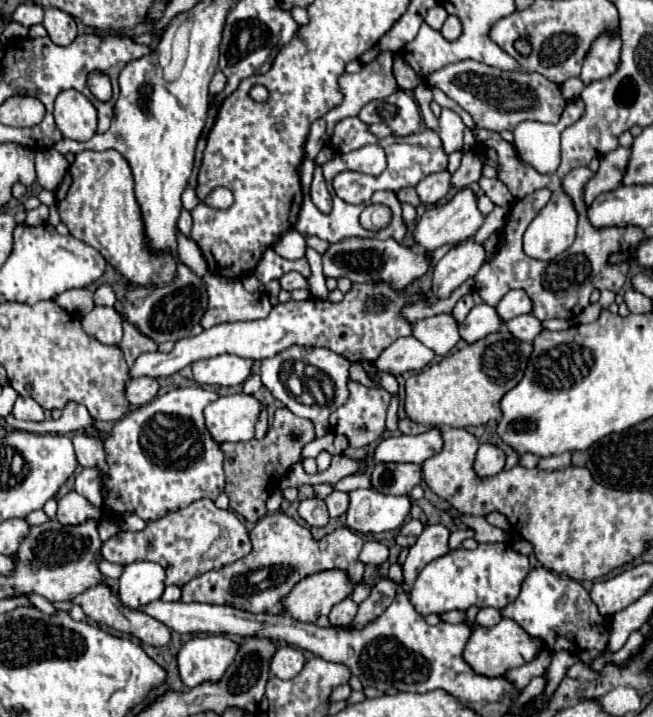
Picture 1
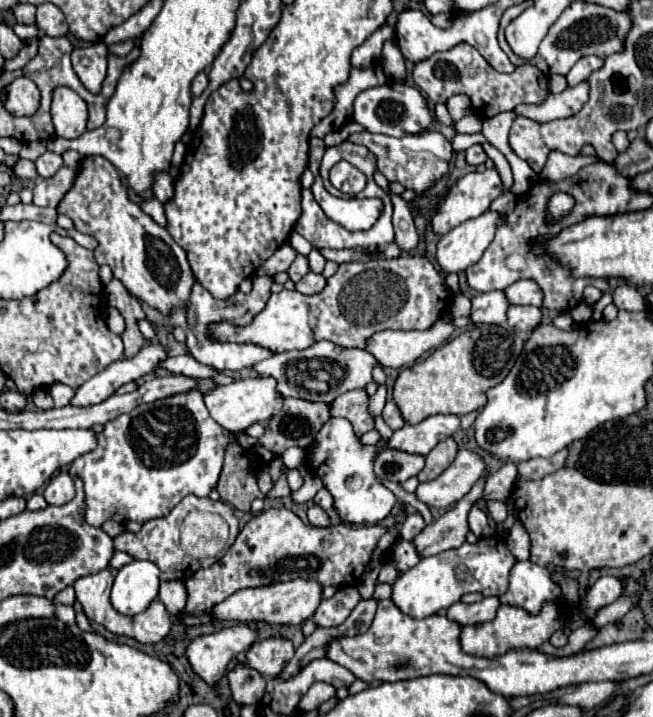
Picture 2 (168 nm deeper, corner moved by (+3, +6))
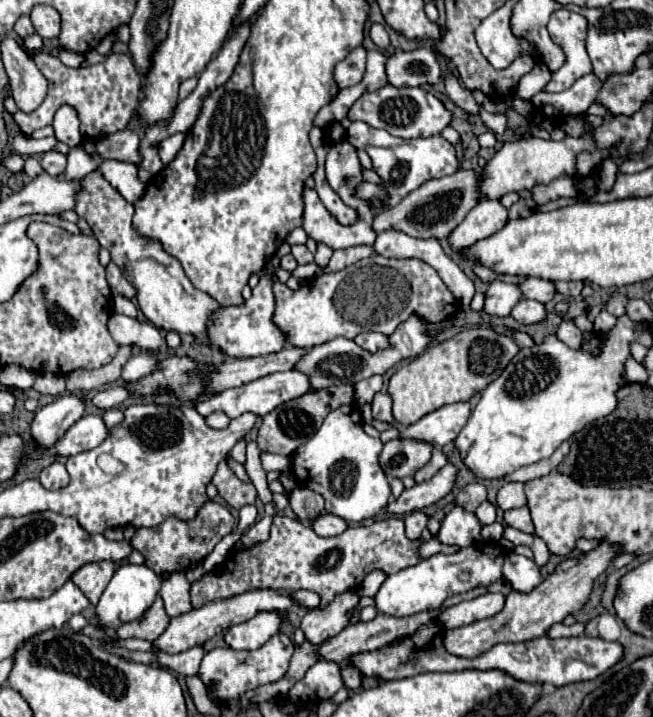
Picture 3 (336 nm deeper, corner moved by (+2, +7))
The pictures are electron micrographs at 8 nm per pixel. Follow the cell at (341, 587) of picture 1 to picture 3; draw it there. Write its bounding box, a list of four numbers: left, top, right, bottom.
[152,590,294,654]

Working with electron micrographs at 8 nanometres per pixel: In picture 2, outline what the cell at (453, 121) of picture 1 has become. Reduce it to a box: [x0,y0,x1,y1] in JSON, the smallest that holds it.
[447,95,471,123]

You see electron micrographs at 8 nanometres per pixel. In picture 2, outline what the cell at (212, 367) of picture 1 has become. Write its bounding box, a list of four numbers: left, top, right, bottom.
[187,277,273,371]

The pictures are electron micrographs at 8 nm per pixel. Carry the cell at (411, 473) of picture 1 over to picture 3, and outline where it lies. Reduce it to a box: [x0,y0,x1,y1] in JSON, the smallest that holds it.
[380,438,434,478]

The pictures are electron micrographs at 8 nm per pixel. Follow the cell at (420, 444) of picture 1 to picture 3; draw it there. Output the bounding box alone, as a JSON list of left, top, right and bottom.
[402,402,470,446]

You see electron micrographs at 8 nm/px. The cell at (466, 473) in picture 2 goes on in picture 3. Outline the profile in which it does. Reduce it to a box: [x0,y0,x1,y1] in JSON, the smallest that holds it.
[386,464,456,514]

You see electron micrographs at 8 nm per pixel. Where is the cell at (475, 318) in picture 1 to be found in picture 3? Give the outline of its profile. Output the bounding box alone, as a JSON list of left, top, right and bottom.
[484,280,522,316]

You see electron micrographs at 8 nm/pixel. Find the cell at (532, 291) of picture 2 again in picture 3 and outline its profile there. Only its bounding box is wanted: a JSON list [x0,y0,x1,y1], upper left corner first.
[520,278,556,304]

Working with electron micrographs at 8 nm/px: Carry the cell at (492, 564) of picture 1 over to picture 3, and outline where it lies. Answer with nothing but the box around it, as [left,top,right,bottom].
[374,546,502,616]

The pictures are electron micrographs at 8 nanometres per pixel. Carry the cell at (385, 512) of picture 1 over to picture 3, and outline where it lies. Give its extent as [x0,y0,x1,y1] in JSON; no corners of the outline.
[292,404,392,522]

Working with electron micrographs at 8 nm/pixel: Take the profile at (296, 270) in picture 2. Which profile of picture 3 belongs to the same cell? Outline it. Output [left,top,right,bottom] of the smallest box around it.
[292,244,314,264]

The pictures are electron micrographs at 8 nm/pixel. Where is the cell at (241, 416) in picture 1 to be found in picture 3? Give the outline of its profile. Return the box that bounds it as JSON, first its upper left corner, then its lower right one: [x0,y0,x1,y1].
[196,368,312,418]

